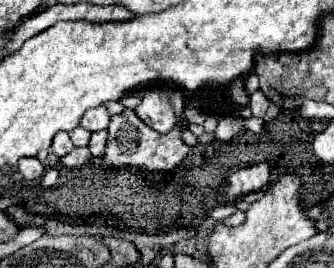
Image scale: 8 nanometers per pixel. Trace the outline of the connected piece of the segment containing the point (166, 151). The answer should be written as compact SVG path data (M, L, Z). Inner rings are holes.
M124 108L122 114L110 118L108 126L108 142L106 152L102 158L102 170L112 168L144 168L148 172L160 172L160 170L174 170L190 150L182 140L182 126L176 124L168 134L158 134L148 124L144 124L138 114L134 114L132 108Z

